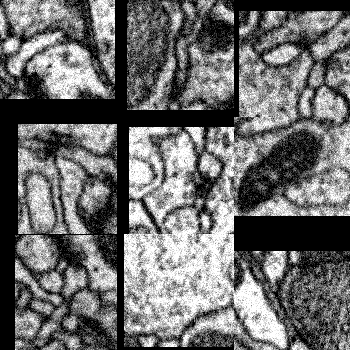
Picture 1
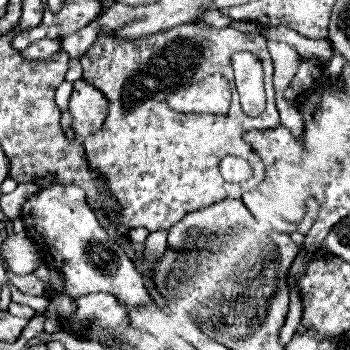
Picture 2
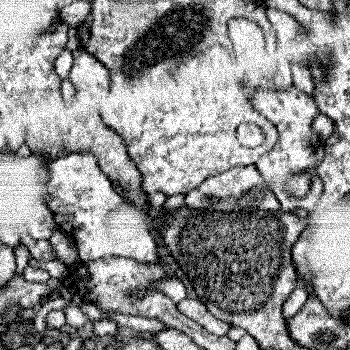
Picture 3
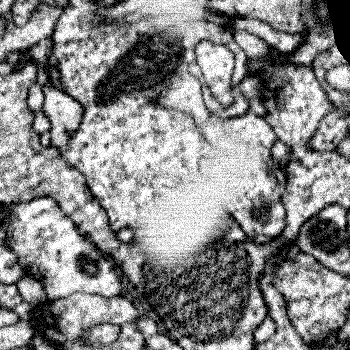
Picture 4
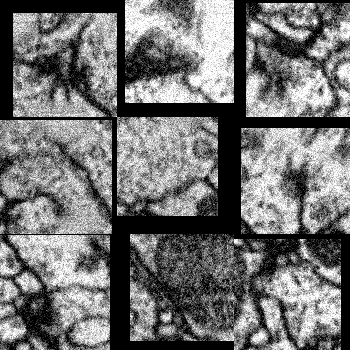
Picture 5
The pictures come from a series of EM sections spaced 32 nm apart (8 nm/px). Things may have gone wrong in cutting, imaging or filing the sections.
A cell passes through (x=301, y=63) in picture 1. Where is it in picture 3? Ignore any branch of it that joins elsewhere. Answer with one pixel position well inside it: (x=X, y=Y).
(x=11, y=66)

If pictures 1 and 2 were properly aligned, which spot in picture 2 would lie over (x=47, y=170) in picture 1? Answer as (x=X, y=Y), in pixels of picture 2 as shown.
(x=257, y=53)

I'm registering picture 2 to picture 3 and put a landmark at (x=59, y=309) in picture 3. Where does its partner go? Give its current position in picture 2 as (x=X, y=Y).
(x=43, y=343)

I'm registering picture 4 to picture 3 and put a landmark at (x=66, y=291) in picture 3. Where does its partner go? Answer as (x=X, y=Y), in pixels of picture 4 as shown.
(x=37, y=334)

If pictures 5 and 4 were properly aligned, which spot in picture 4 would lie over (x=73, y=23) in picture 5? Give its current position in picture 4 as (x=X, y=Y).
(x=45, y=19)

